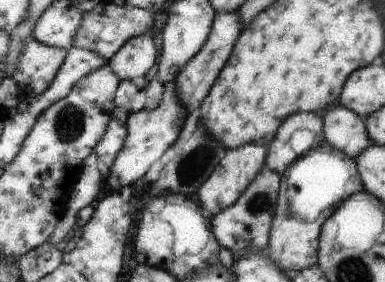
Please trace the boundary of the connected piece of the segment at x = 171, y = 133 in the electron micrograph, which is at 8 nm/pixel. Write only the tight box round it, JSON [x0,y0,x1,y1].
[105,83,186,192]

